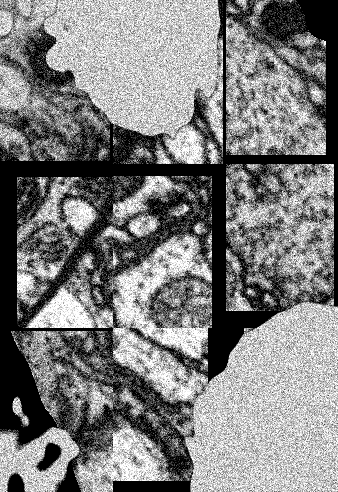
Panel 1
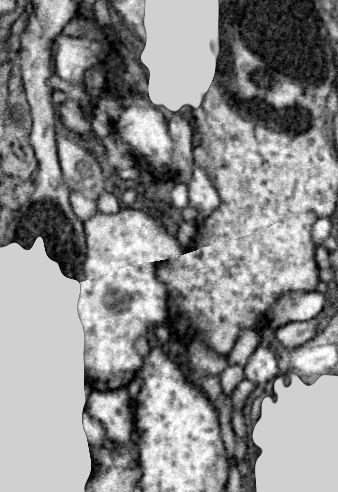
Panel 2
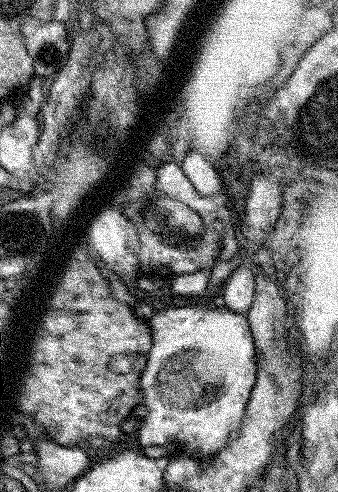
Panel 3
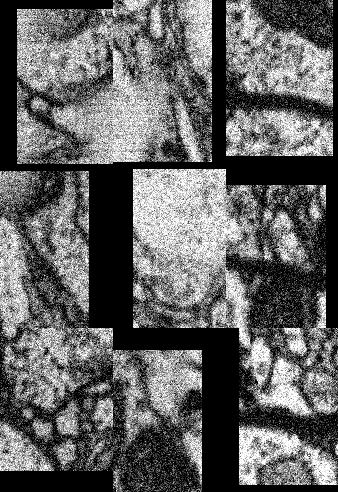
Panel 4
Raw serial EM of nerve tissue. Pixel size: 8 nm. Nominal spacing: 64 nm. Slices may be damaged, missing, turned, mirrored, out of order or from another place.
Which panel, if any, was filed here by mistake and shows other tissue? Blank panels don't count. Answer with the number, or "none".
none

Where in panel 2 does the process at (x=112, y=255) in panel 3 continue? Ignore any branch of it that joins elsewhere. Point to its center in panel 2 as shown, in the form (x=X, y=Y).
(x=203, y=200)

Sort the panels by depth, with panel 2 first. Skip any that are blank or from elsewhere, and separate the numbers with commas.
2, 4, 3, 1

